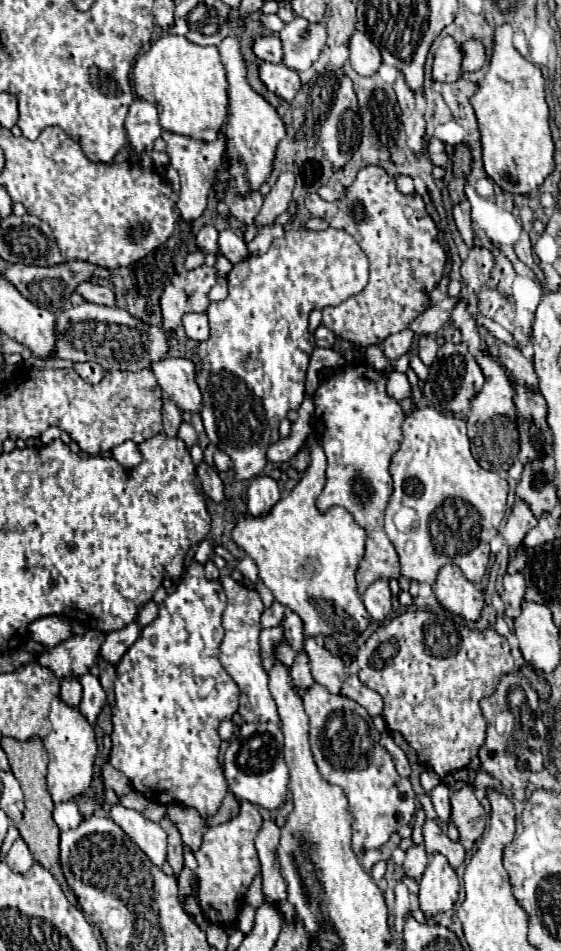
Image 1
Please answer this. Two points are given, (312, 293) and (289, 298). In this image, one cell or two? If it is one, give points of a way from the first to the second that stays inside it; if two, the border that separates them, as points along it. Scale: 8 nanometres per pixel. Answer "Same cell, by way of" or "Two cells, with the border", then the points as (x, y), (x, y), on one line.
Same cell, by way of (305, 283)

